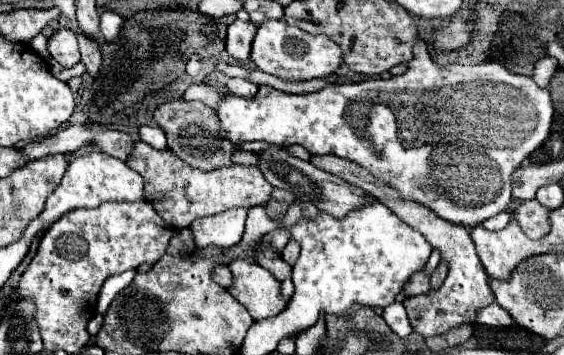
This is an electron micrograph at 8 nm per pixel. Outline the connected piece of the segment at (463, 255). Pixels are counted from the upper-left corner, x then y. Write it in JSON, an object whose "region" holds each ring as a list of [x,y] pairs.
{"region":[[[313,155],[311,163],[327,173],[333,173],[353,185],[363,187],[365,191],[373,193],[383,205],[387,205],[401,221],[405,221],[407,225],[411,225],[413,229],[417,229],[419,233],[423,233],[423,237],[441,251],[441,257],[449,261],[449,273],[443,281],[443,285],[435,291],[435,293],[425,293],[425,295],[415,295],[415,297],[405,297],[403,305],[407,309],[411,327],[415,333],[423,335],[423,337],[435,337],[441,335],[453,327],[459,327],[463,323],[475,323],[475,313],[487,305],[491,305],[493,299],[493,291],[489,287],[489,277],[475,253],[475,245],[471,241],[471,235],[467,233],[467,229],[463,225],[455,225],[451,221],[443,221],[439,215],[431,213],[431,209],[427,209],[425,205],[419,205],[417,201],[411,199],[403,199],[395,189],[391,189],[391,185],[387,185],[385,181],[379,181],[377,177],[371,177],[371,173],[367,173],[367,169],[357,167],[355,163],[335,157],[335,155]]]}

